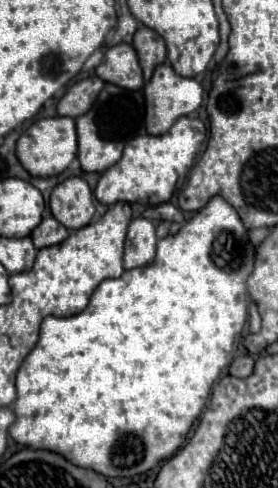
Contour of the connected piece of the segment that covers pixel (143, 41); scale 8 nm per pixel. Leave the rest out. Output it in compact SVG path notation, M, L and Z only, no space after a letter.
M140 27L134 33L132 45L138 53L138 59L140 59L140 65L142 65L142 71L144 71L144 81L148 81L152 77L154 67L158 63L166 61L166 45L164 45L162 37L148 27Z

